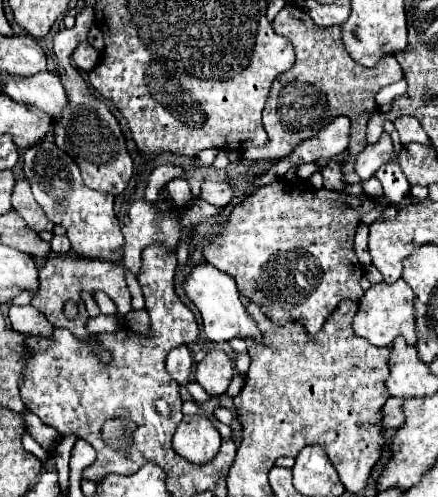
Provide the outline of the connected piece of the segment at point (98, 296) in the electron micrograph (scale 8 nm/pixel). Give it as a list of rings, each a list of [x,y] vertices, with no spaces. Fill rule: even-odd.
[[[95,293],[95,301],[99,303],[99,309],[101,309],[101,313],[105,313],[105,315],[115,315],[117,317],[117,307],[115,307],[115,303],[105,295],[105,293]]]

